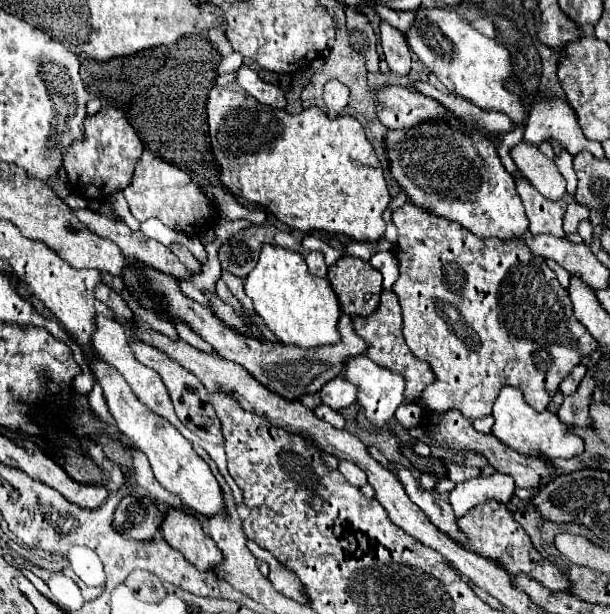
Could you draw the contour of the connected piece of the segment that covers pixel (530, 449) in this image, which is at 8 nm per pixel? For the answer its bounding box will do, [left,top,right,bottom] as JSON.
[492,386,584,466]

